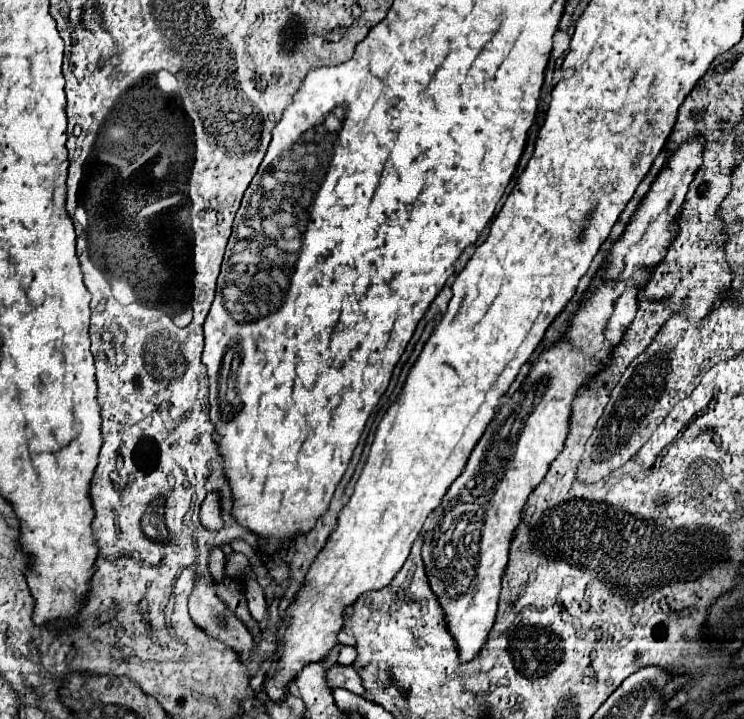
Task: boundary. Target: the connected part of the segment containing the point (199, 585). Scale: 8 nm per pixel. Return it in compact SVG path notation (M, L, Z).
M198 578L188 598L188 610L196 626L204 628L208 636L226 644L228 648L236 648L242 660L246 660L250 650L256 646L246 626L216 596L216 586L212 578Z

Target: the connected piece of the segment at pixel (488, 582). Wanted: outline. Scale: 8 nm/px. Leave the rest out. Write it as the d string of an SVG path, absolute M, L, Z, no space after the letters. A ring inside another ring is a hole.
M704 136L682 142L682 146L660 168L660 172L650 184L650 190L640 198L634 214L624 226L624 232L620 234L618 240L610 244L604 256L602 268L600 268L602 270L600 282L592 288L590 296L580 304L580 308L568 320L568 326L562 338L540 354L540 358L532 364L526 380L520 384L520 388L510 396L510 400L500 408L496 418L490 422L488 430L482 434L480 442L470 454L464 472L450 486L448 494L444 494L442 504L434 510L436 514L432 518L432 526L426 528L426 532L422 532L422 538L424 538L422 562L426 566L430 590L434 590L434 596L438 598L442 612L446 614L446 628L450 630L454 638L460 662L474 660L480 654L482 646L486 644L488 632L492 630L496 610L498 610L498 596L502 590L500 582L502 582L502 574L506 572L508 550L510 550L510 542L514 540L514 530L520 524L522 508L530 492L542 482L550 464L564 448L564 440L570 430L570 414L572 414L574 396L578 394L580 388L590 386L590 380L594 378L594 374L602 372L610 364L610 352L614 352L614 346L622 342L622 336L626 334L630 322L636 316L636 310L638 310L636 304L638 304L638 294L642 286L650 280L652 270L660 264L660 260L666 256L668 246L678 236L678 214L682 212L682 202L686 198L688 186L694 180L694 174L702 164L704 142L706 142Z

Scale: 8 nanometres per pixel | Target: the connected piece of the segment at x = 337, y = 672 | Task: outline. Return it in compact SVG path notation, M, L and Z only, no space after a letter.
M334 664L334 668L328 668L326 674L328 674L328 686L330 688L346 688L346 690L358 694L358 696L366 694L366 690L362 686L362 680L352 666Z

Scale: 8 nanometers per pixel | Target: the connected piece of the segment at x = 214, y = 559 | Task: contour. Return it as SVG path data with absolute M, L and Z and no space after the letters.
M212 548L208 558L208 570L214 580L220 582L224 578L224 552L220 548Z

